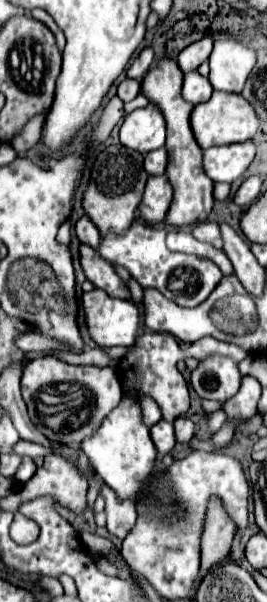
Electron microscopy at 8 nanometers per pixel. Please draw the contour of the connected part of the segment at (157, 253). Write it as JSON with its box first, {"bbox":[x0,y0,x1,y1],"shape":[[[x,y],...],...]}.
{"bbox":[98,218,224,306],"shape":[[[136,218],[128,226],[128,230],[124,230],[122,234],[108,232],[102,238],[98,252],[108,262],[112,262],[116,266],[124,266],[142,288],[154,288],[154,290],[162,292],[168,300],[178,302],[180,306],[198,306],[210,296],[210,292],[216,288],[216,284],[222,280],[224,274],[208,258],[170,252],[166,248],[166,234],[168,234],[166,230],[154,228],[154,226],[146,224],[144,220]]]}

